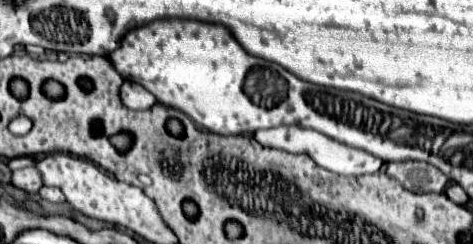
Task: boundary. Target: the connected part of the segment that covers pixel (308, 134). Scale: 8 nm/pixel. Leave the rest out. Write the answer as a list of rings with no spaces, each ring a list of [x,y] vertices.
[[[298,125],[256,131],[254,137],[264,147],[282,149],[282,151],[288,151],[288,153],[304,153],[304,155],[312,157],[316,165],[320,165],[320,167],[324,167],[324,169],[328,169],[332,173],[338,173],[338,175],[372,174],[377,172],[384,163],[381,159],[366,151],[362,151],[362,149],[338,143],[338,141],[334,141],[334,139],[330,139],[330,137],[314,131],[314,129],[304,129],[304,127],[298,127]]]

